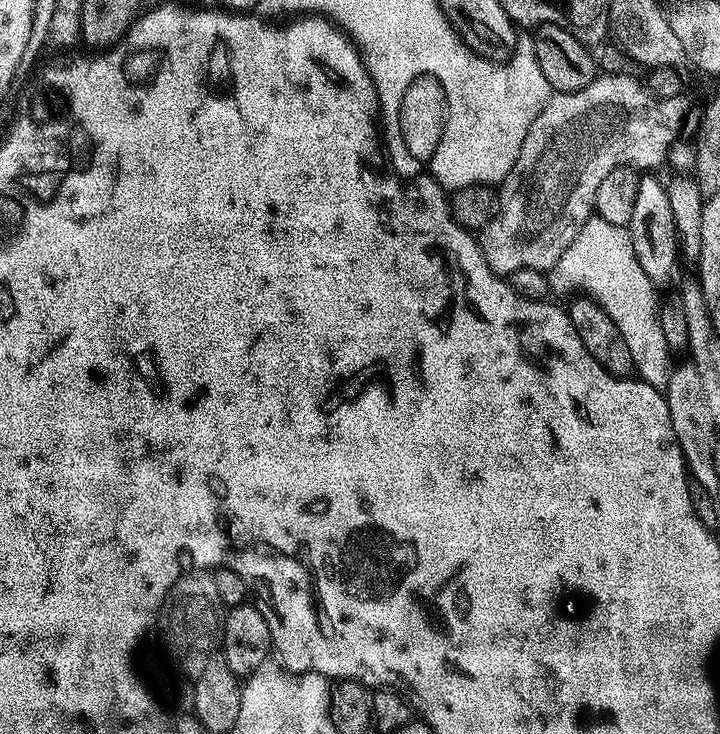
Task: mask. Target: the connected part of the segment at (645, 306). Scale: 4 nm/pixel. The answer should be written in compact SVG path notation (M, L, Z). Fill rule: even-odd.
M592 215L574 240L556 263L554 280L564 288L585 288L593 299L614 318L618 334L630 350L635 375L650 386L661 390L667 388L674 367L666 334L662 334L660 305L657 285L646 278L646 270L634 254L632 233L628 228L614 226L598 215Z

